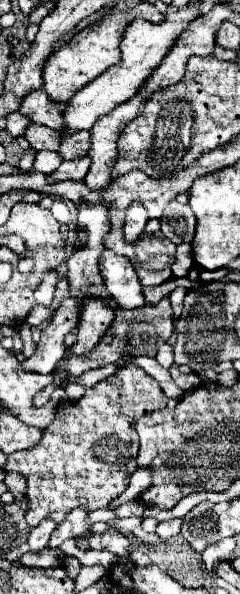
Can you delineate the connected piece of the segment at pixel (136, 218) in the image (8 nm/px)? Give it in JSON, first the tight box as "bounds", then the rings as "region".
{"bounds":[123,203,149,243],"region":[[[131,203],[125,211],[125,225],[123,225],[123,231],[125,231],[125,239],[129,243],[133,243],[145,229],[145,223],[147,223],[149,215],[147,215],[147,209],[141,205],[141,203]]]}

